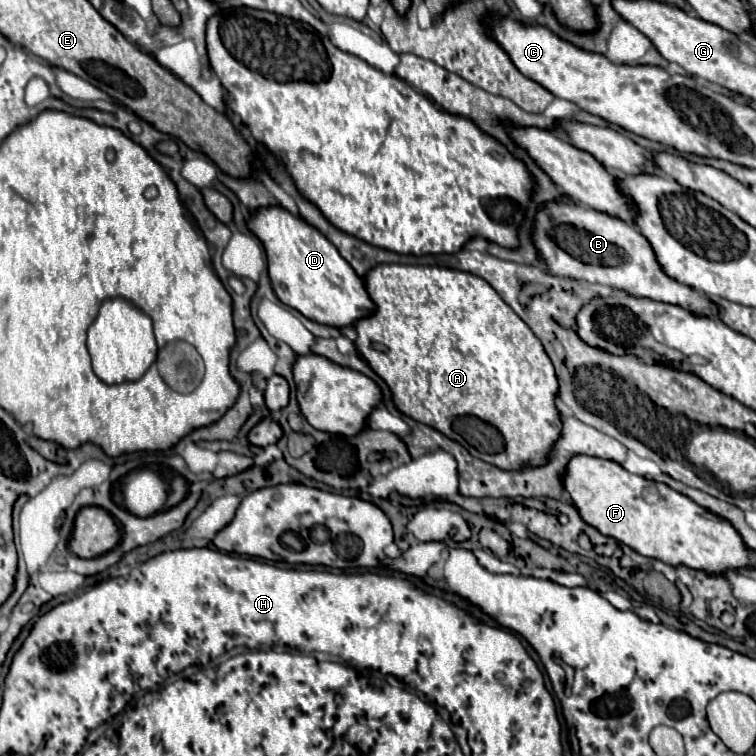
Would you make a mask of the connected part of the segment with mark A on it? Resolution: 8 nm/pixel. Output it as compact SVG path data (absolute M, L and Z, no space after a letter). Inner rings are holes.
M390 263L370 269L364 283L376 311L354 323L358 335L354 345L370 369L390 387L394 407L400 413L430 425L460 443L470 455L500 469L520 467L528 459L544 459L544 451L560 435L560 415L554 405L558 387L554 367L530 327L484 279L448 267ZM372 341L384 345L386 351L370 349ZM460 417L466 417L466 421L456 423Z

